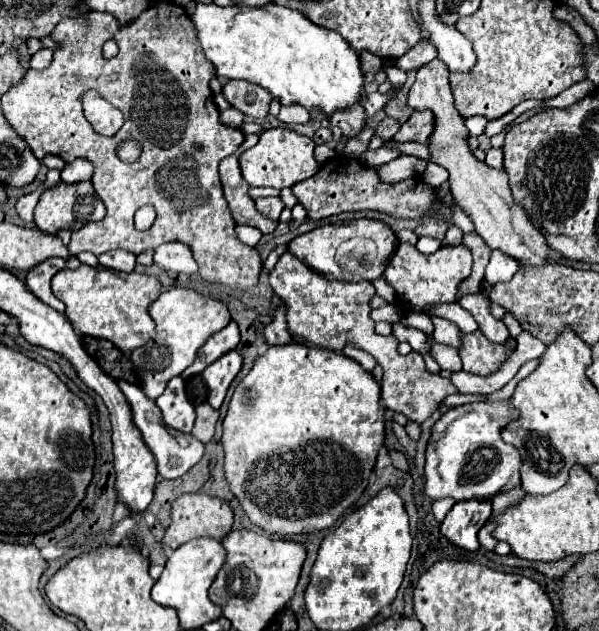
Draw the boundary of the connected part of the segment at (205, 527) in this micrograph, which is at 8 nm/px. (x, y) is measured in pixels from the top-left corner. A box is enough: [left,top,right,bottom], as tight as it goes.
[163,494,233,548]

